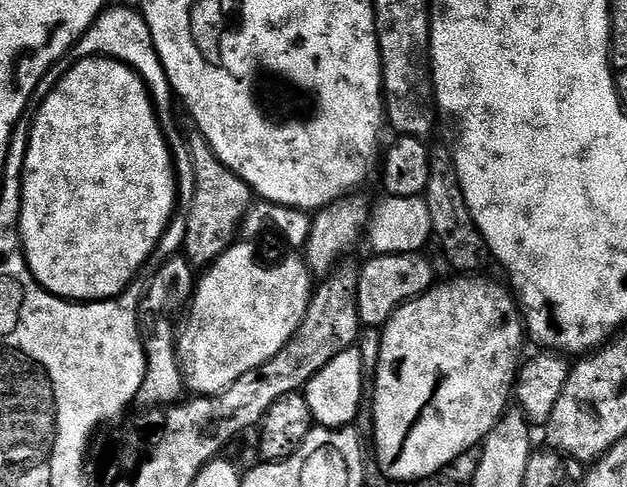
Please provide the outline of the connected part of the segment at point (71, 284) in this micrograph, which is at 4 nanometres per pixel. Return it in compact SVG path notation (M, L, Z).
M96 57L94 59L81 59L72 62L71 68L65 73L65 77L61 77L61 81L49 93L49 97L45 97L45 101L40 107L39 112L33 122L31 122L31 136L29 137L29 145L25 153L25 165L23 166L23 204L21 205L21 221L19 222L19 235L23 239L23 255L27 259L27 268L35 274L35 280L50 291L53 295L58 295L60 299L69 299L72 301L102 301L104 299L113 299L123 294L130 285L132 285L135 274L146 265L154 256L156 247L159 246L161 237L165 233L165 229L169 225L171 216L177 211L177 196L175 193L175 161L171 157L171 147L167 143L167 136L163 134L163 124L159 122L159 116L155 109L155 104L151 102L151 92L148 91L146 83L128 63L123 63L119 59L109 59L106 57Z

